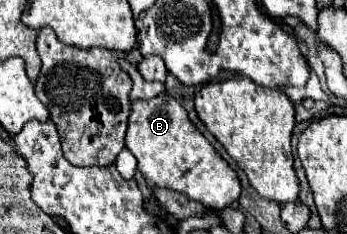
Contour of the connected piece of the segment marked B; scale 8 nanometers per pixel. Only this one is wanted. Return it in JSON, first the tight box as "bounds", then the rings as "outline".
{"bounds":[125,92,241,210],"outline":[[[165,92],[151,100],[135,100],[131,104],[125,146],[137,158],[141,174],[157,188],[183,192],[203,206],[213,206],[213,210],[223,210],[239,200],[241,182],[237,172],[195,128],[185,108]]]}

